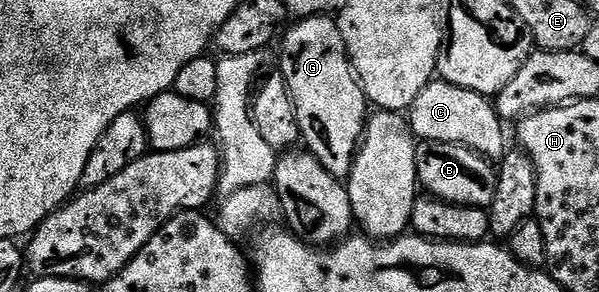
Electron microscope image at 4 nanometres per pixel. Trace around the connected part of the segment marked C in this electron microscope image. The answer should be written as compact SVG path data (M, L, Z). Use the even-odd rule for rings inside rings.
M444 81L428 83L423 93L415 97L407 118L418 140L426 143L458 143L470 147L490 161L499 161L505 156L506 124L498 115L496 106L486 96L471 89L456 87Z

